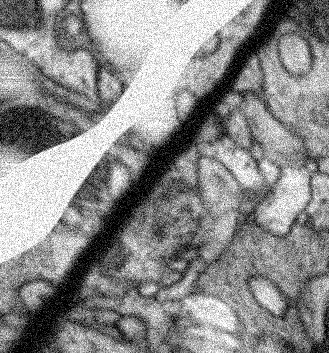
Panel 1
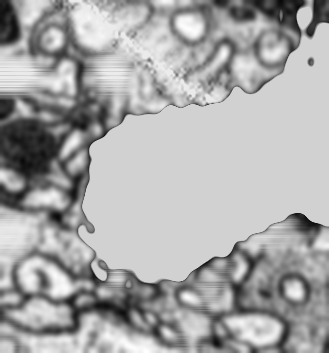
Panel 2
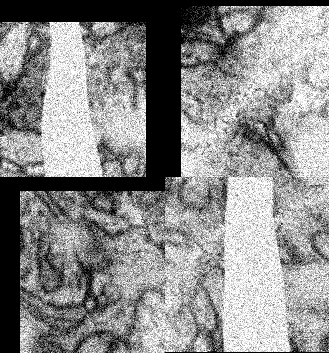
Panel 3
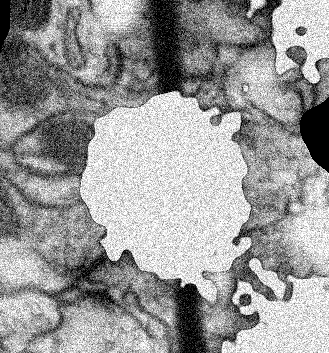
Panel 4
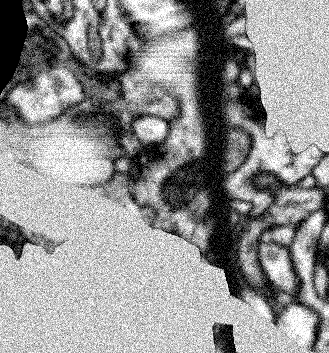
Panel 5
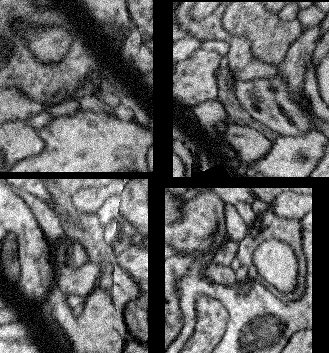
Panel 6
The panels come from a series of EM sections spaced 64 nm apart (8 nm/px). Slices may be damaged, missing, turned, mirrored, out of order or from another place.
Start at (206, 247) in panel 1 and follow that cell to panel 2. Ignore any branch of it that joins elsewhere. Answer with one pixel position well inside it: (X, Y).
(239, 268)

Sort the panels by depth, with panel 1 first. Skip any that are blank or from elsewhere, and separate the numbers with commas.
1, 2, 3, 4, 5, 6

